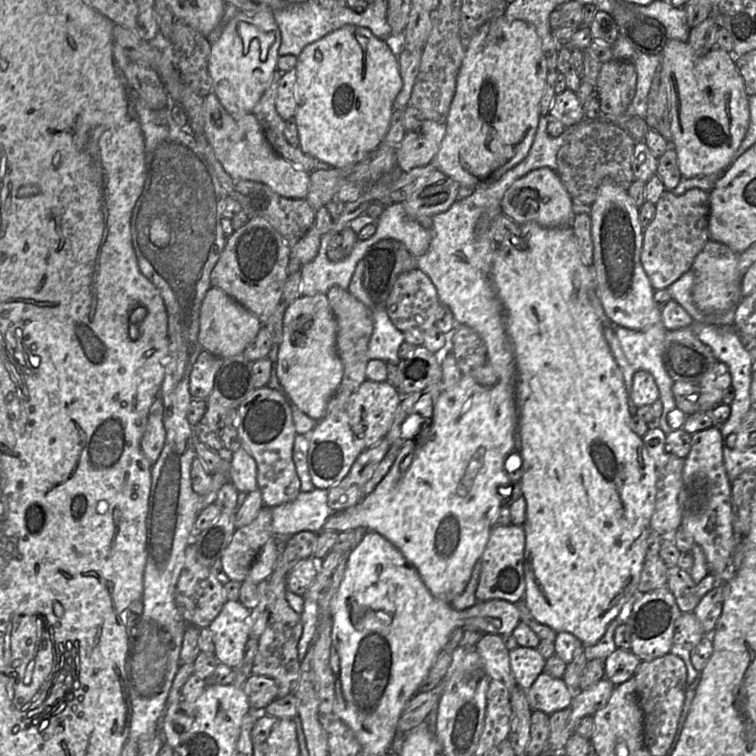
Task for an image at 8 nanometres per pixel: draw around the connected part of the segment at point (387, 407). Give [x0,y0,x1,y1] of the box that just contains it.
[345,379,402,451]

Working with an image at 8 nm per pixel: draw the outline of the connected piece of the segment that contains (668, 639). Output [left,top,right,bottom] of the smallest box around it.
[627,588,683,661]

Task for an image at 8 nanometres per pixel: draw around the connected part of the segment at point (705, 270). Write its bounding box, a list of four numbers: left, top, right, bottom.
[692,240,743,313]

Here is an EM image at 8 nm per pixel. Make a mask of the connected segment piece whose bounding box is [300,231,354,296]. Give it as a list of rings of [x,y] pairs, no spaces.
[[[335,233],[322,235],[317,256],[311,261],[302,265],[300,272],[301,296],[313,296],[315,294],[327,294],[333,286],[343,289],[349,287],[349,277],[354,266],[354,258],[351,253],[339,262],[331,262],[327,257],[329,242]]]

